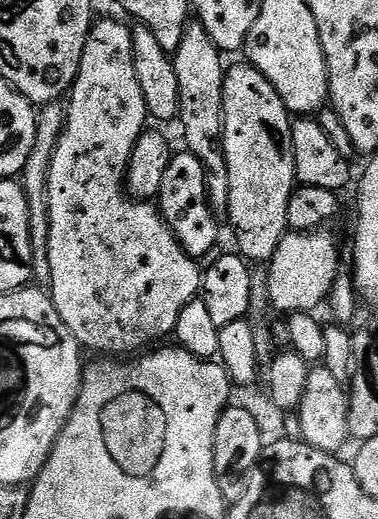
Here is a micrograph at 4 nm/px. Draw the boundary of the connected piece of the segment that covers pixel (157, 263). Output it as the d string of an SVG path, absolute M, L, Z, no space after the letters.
M102 19L99 23L97 20L91 26L90 36L86 38L84 45L84 53L80 57L78 76L74 78L74 84L70 86L68 98L64 103L62 132L54 147L54 154L50 156L50 170L46 172L44 184L44 198L50 221L50 232L46 238L46 254L44 256L44 262L50 266L50 287L48 286L50 300L54 302L56 313L60 313L60 321L64 321L64 325L68 325L68 329L74 340L77 341L79 348L85 349L87 352L89 352L88 350L99 351L102 354L99 356L102 357L130 357L135 353L145 352L151 345L162 341L157 341L157 339L162 339L165 335L167 337L173 336L176 321L180 319L180 309L184 309L184 305L188 305L192 300L199 298L202 289L203 272L200 270L199 264L191 259L183 247L178 244L157 206L153 202L139 201L131 197L124 186L132 149L136 149L136 141L148 123L144 97L140 94L140 85L136 85L136 69L132 69L132 37L130 32L129 26L125 27L124 24L117 23L114 19Z

